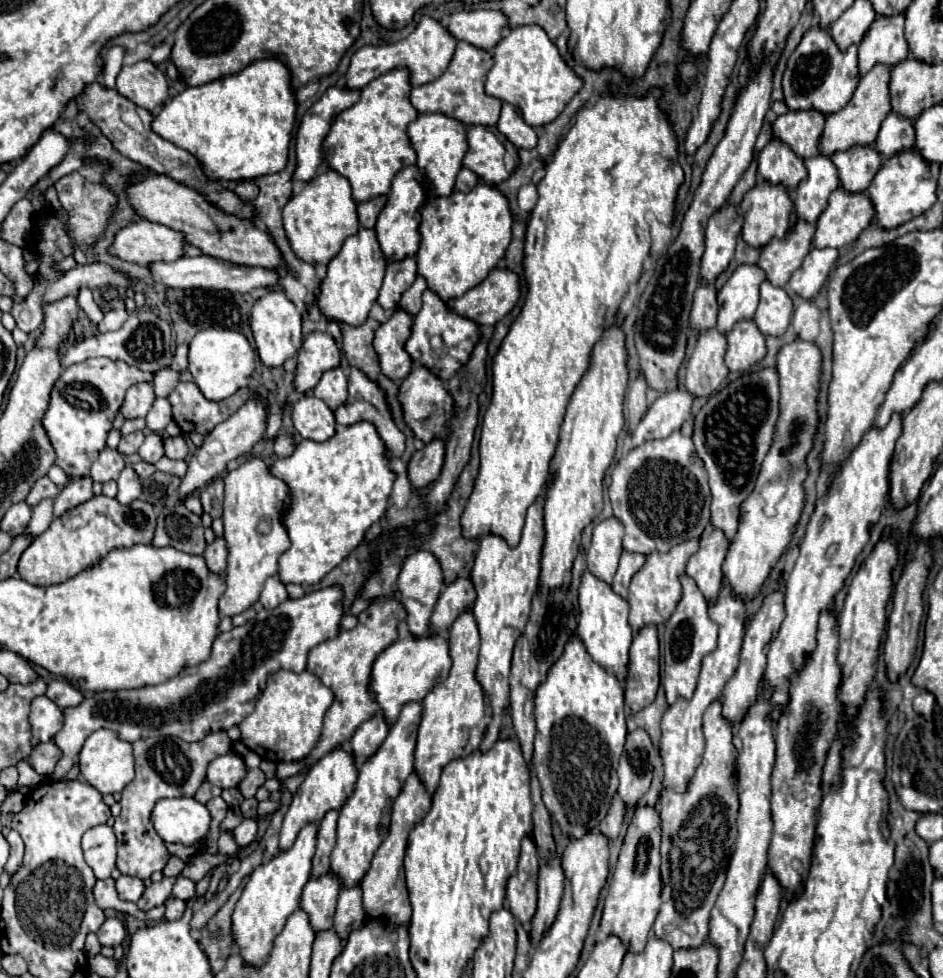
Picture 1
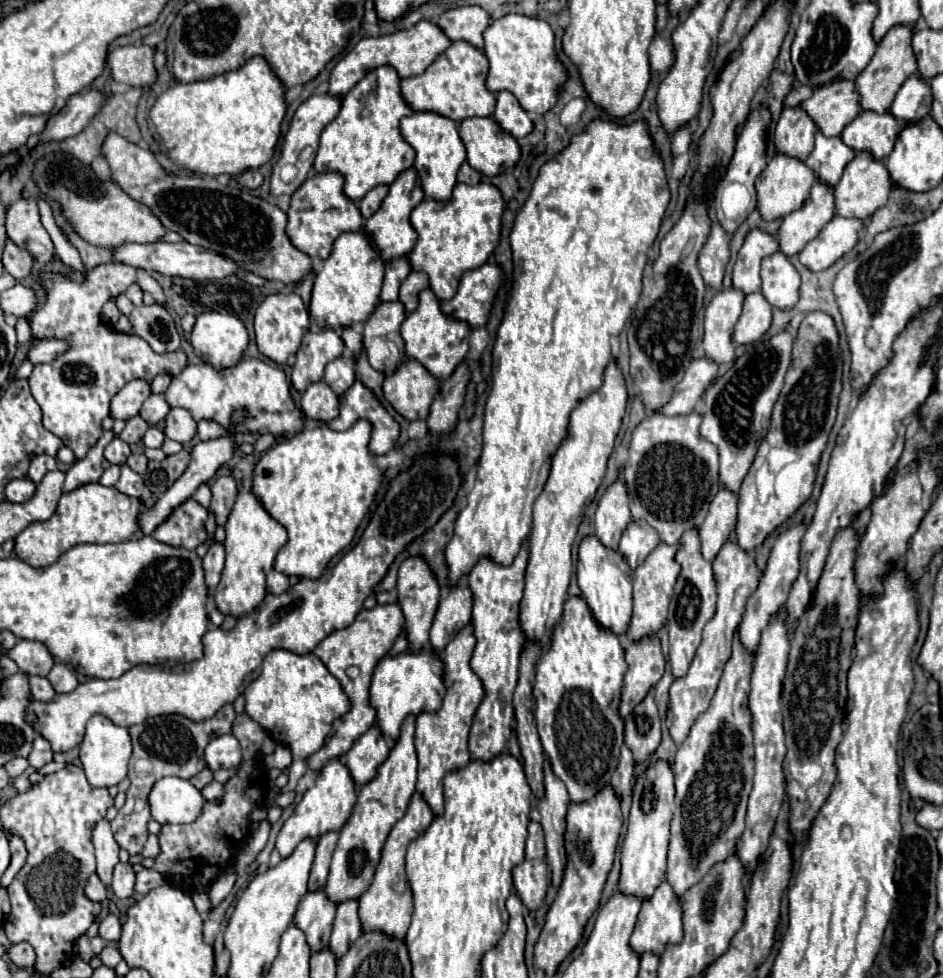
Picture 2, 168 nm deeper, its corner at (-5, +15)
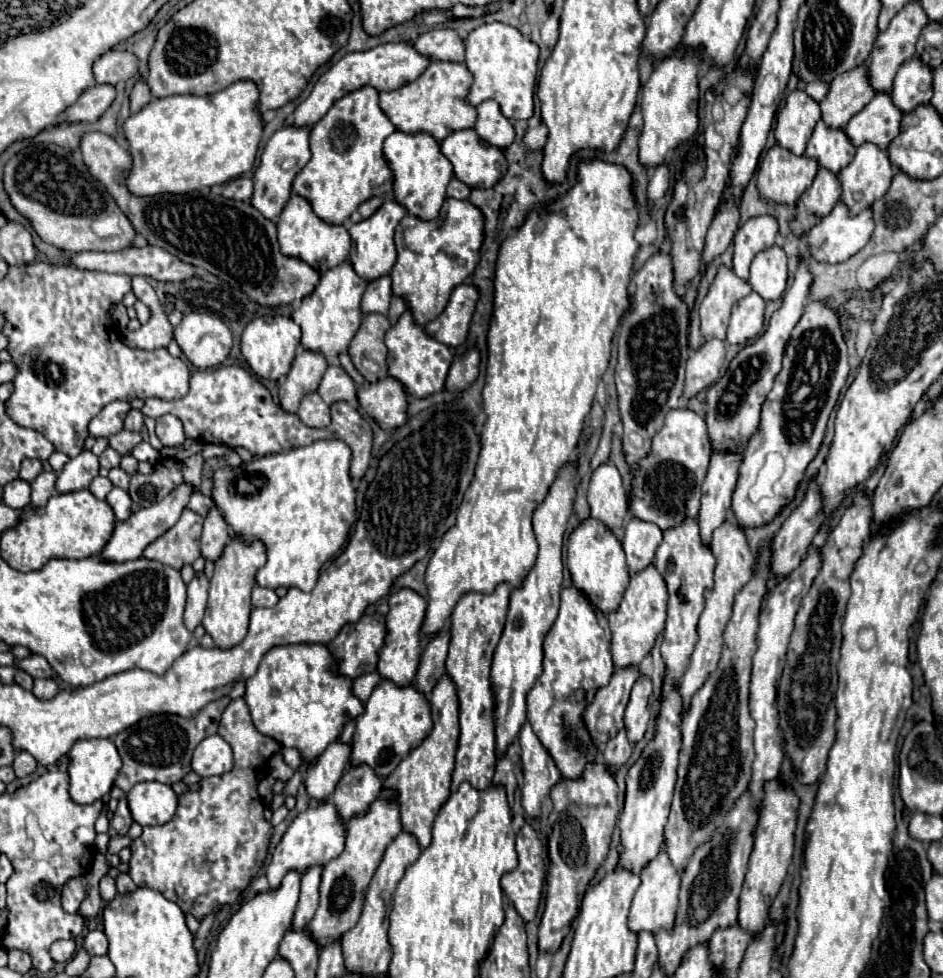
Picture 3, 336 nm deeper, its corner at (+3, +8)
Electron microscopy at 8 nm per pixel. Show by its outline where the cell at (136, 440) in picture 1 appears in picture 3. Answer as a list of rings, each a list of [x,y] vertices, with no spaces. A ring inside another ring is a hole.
[[[121,430],[119,434],[109,438],[109,446],[113,450],[117,450],[119,454],[129,454],[133,450],[133,446],[137,446],[141,442],[141,434],[139,432],[129,432],[129,430]]]

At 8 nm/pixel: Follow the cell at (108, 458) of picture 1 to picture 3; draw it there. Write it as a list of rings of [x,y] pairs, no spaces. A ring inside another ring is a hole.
[[[107,446],[107,448],[105,448],[105,452],[99,456],[99,462],[101,462],[101,466],[103,466],[103,468],[107,468],[107,470],[117,468],[117,466],[119,466],[119,462],[121,462],[121,454]]]

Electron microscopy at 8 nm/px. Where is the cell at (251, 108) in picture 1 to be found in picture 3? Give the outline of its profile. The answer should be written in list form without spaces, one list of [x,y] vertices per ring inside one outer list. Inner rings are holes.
[[[241,80],[211,96],[167,96],[151,100],[141,112],[131,114],[123,122],[123,132],[129,142],[133,166],[125,178],[125,186],[133,196],[155,194],[187,194],[197,188],[225,184],[253,168],[259,140],[263,134],[261,114],[255,110],[259,92],[253,82]]]

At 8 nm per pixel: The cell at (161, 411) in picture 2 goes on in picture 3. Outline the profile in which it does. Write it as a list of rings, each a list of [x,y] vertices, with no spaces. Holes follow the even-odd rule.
[[[131,410],[131,412],[125,416],[123,428],[125,428],[125,430],[139,432],[139,430],[143,428],[143,414],[141,414],[141,410]]]

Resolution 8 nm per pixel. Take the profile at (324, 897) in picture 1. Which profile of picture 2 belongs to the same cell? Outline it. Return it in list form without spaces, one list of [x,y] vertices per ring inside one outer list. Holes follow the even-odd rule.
[[[325,889],[309,891],[295,913],[295,925],[307,935],[311,951],[317,951],[329,943],[337,905],[327,897]]]

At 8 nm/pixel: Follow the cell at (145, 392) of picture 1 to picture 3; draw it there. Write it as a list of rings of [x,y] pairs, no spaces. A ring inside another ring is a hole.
[[[111,402],[107,404],[91,422],[89,422],[89,436],[91,438],[109,438],[123,430],[123,420],[131,410],[129,402]]]

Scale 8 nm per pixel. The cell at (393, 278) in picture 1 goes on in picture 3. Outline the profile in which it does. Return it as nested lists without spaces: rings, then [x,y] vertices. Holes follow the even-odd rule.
[[[381,276],[373,282],[369,282],[367,290],[363,294],[363,300],[361,300],[363,314],[369,314],[369,312],[387,314],[391,296],[393,294],[391,294],[391,278],[389,276]]]

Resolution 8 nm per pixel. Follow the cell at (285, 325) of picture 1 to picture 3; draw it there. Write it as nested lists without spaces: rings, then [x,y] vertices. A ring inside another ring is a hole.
[[[287,316],[255,318],[245,326],[245,330],[241,334],[241,354],[247,360],[247,364],[255,376],[265,378],[265,380],[279,380],[281,376],[287,376],[287,372],[291,368],[295,350],[299,346],[299,338],[301,338],[299,326]]]

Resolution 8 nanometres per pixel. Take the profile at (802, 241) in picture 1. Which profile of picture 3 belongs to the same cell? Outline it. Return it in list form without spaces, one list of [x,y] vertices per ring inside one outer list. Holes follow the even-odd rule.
[[[819,168],[813,184],[803,192],[801,200],[797,202],[795,218],[791,220],[791,230],[795,236],[803,236],[809,232],[813,224],[819,222],[821,216],[827,216],[831,208],[841,198],[841,184],[835,172],[827,168]]]

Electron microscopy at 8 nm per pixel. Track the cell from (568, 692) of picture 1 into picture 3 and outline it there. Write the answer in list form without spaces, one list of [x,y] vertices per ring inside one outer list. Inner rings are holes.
[[[575,586],[563,588],[559,616],[543,640],[543,674],[527,694],[527,720],[553,756],[563,778],[579,778],[585,764],[595,762],[597,748],[581,714],[587,704],[585,690],[607,684],[613,674],[609,644],[611,632],[607,616]]]

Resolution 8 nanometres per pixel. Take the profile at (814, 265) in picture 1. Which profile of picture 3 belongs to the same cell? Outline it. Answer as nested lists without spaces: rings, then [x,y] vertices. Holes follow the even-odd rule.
[[[839,200],[835,204],[835,208],[827,216],[821,216],[819,222],[809,230],[809,234],[807,234],[809,252],[819,262],[831,262],[831,264],[843,262],[847,258],[851,258],[853,254],[857,254],[867,244],[873,230],[875,230],[875,222],[873,222],[871,206],[861,210],[855,216],[849,216],[849,208]]]

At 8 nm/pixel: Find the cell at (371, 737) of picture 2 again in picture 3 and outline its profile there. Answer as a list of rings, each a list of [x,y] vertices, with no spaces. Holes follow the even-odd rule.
[[[369,766],[347,768],[331,798],[343,824],[347,824],[351,816],[363,816],[363,812],[371,806],[371,800],[379,796],[381,788],[383,780]]]

